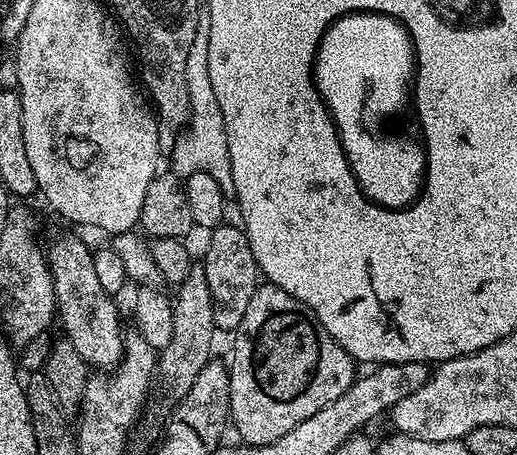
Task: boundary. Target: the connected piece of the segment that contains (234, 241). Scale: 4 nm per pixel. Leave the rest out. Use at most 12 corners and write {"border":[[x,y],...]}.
{"border":[[240,226],[208,232],[217,331],[236,332],[259,286]]}

